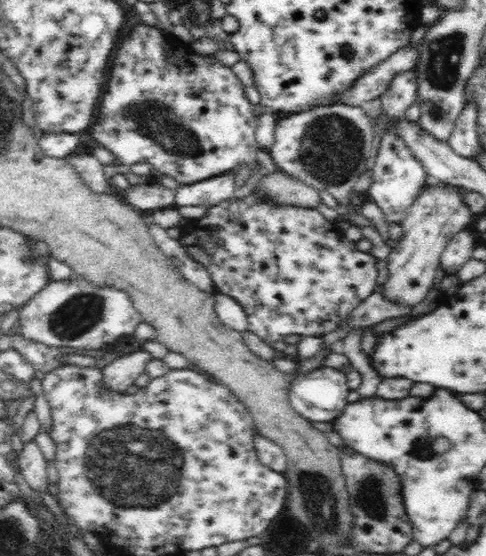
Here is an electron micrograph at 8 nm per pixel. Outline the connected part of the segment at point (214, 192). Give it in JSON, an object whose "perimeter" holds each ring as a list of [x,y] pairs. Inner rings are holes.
{"perimeter":[[[236,171],[220,173],[218,177],[210,177],[196,183],[181,184],[175,190],[175,206],[186,205],[218,205],[226,199],[231,199],[236,191],[234,178]]]}

